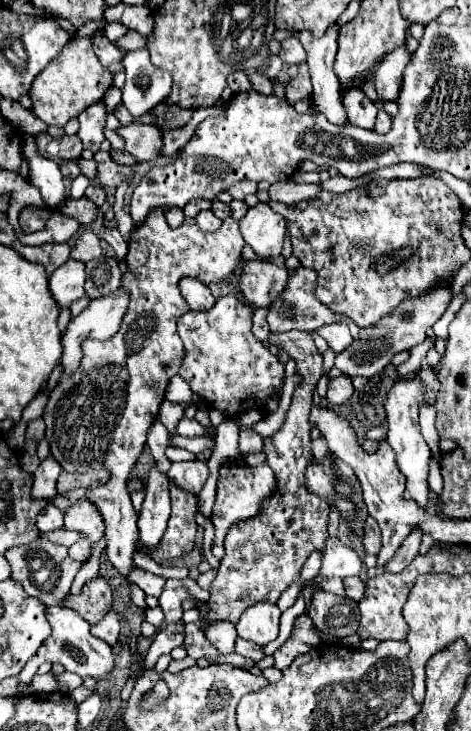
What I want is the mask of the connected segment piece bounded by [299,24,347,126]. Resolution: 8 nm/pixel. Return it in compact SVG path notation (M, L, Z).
M333 24L321 38L315 38L311 32L301 32L299 40L307 50L307 66L313 82L315 106L327 116L331 124L347 124L347 114L341 102L337 76L333 74L333 62L337 52L339 24Z

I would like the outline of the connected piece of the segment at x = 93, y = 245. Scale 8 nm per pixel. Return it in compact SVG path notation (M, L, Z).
M85 230L73 244L73 250L71 250L71 258L73 260L79 260L79 262L89 262L93 258L101 256L101 246L99 246L99 238Z

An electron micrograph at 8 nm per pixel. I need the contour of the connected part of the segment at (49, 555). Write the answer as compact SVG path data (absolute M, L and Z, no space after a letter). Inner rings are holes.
M37 538L31 544L23 544L23 546L13 546L9 552L5 552L7 562L11 564L11 578L19 580L25 588L25 592L33 598L39 598L45 606L59 606L61 598L65 598L65 594L69 594L71 582L79 570L79 564L69 556L65 546L53 544L45 538ZM27 560L37 560L39 568L33 572L29 568Z

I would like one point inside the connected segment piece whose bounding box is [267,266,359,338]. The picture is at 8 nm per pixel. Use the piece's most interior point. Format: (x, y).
(295, 307)

